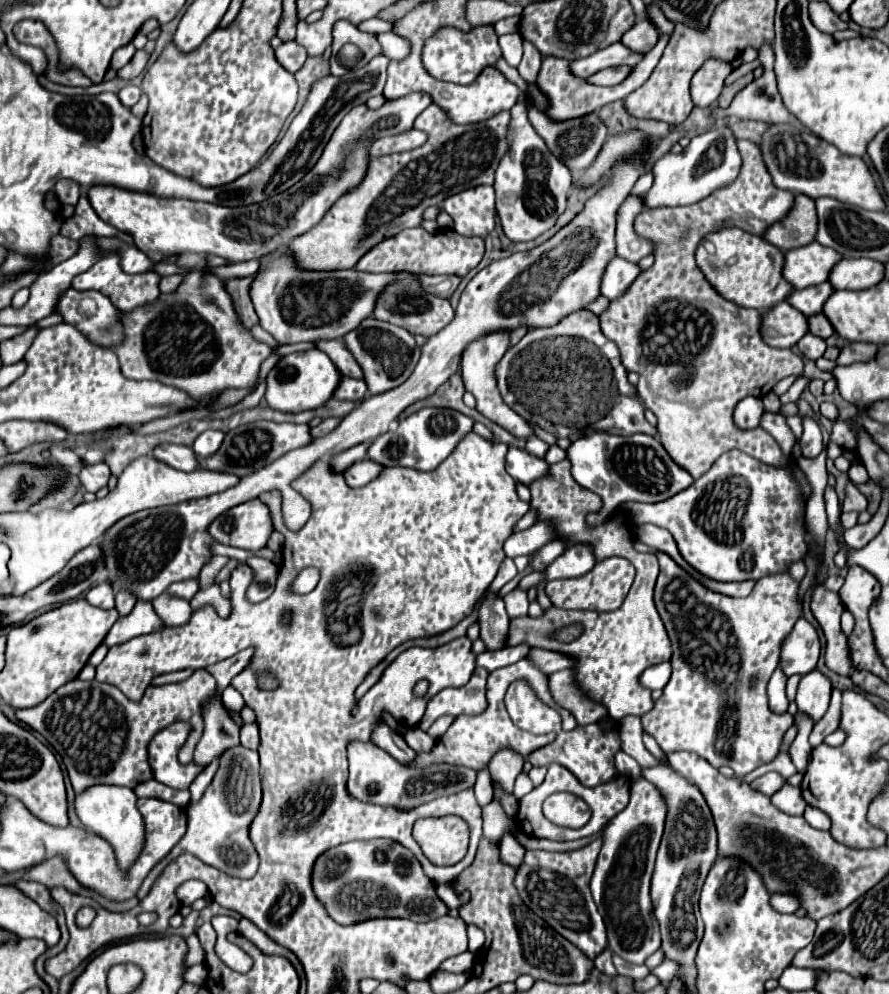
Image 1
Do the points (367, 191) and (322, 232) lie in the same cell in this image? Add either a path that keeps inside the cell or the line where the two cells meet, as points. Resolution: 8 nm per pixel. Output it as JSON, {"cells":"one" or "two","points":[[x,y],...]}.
{"cells":"one","points":[[348,226]]}

